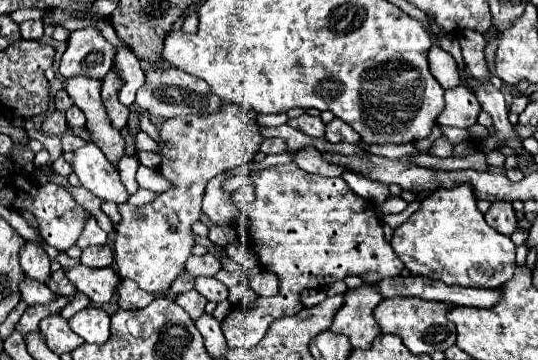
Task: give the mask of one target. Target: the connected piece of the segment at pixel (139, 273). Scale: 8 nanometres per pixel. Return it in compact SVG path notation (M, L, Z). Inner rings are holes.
M230 102L212 116L178 116L164 120L160 132L166 146L160 146L164 152L160 168L162 176L174 186L148 206L134 208L130 204L120 204L122 222L116 230L114 248L116 266L122 278L138 282L138 286L150 294L164 294L172 286L192 254L192 222L202 214L202 196L208 180L228 168L250 162L262 144L260 128L258 122L246 118L242 104ZM136 212L146 214L146 220L138 220Z

